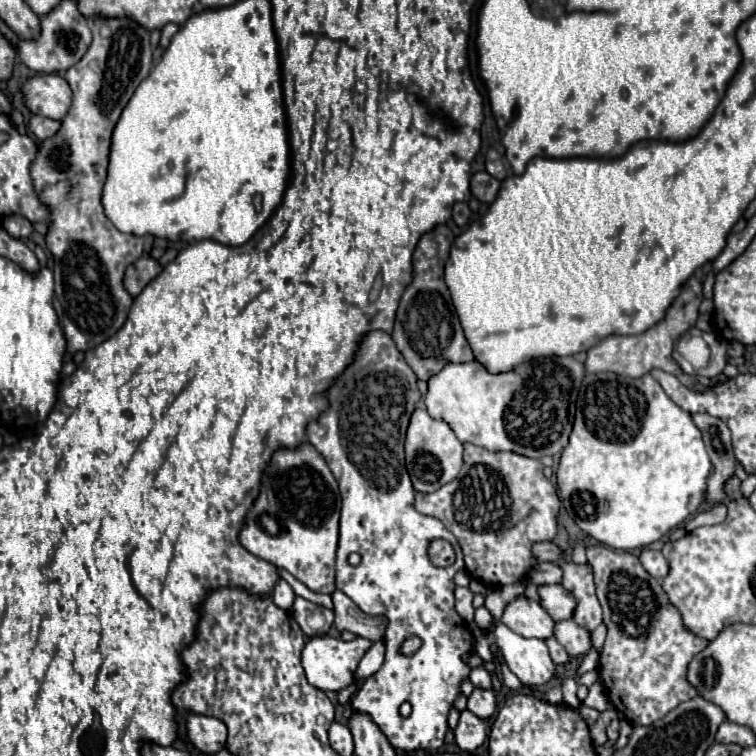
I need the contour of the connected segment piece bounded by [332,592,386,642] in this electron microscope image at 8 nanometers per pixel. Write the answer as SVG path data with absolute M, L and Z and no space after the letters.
M334 592L332 598L334 598L334 626L338 632L350 630L356 636L368 638L372 642L382 640L386 628L384 618L364 614L356 604L352 604L352 600L344 592Z

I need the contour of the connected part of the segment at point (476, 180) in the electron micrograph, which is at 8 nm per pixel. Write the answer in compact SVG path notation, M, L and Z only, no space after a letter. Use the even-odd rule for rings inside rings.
M476 172L470 180L472 194L484 204L494 202L494 198L498 196L498 186L500 186L500 182L494 176L490 176L488 172Z

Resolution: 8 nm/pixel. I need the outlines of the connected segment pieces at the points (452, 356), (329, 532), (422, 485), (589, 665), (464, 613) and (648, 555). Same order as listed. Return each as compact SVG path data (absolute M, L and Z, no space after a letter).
M436 226L424 234L414 252L414 280L406 288L394 324L394 342L404 356L406 364L414 370L418 380L428 382L440 372L446 362L470 362L472 352L462 334L454 306L450 304L450 292L444 284L444 262L448 258L454 234L448 226Z
M302 442L296 450L276 450L268 470L262 474L262 490L254 506L246 516L246 524L240 532L240 544L254 556L272 562L278 568L288 570L294 578L306 584L314 592L332 594L334 588L334 560L338 548L338 520L340 520L340 492L338 484L328 470L324 458L308 442Z
M416 408L406 434L406 468L416 492L436 492L452 482L462 468L462 442L444 420L434 420L426 408Z
M592 648L592 650L584 656L584 660L582 660L582 664L580 664L580 668L578 668L578 676L584 674L584 672L588 672L588 670L592 670L596 664L598 664L598 652Z
M456 588L456 610L458 614L466 620L472 622L474 620L474 606L472 606L472 592L468 588Z
M644 548L642 554L640 554L640 562L642 566L646 568L646 572L658 580L666 578L666 574L670 572L670 564L666 562L666 558L662 556L660 550L650 550L650 548Z

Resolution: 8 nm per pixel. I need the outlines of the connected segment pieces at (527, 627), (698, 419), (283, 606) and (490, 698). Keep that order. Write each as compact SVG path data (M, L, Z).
M516 598L506 606L501 621L524 638L552 638L554 636L554 620L550 614L534 600Z
M692 414L692 420L702 432L708 456L714 464L714 472L708 478L708 492L706 492L706 502L714 506L726 498L724 486L736 472L736 456L732 450L730 430L720 418L708 414Z
M278 580L276 586L274 586L274 592L272 592L272 602L280 608L280 610L290 610L290 606L294 604L294 590L290 588L290 584L286 580Z
M474 690L468 698L468 710L482 720L488 720L496 710L496 694L494 690Z

